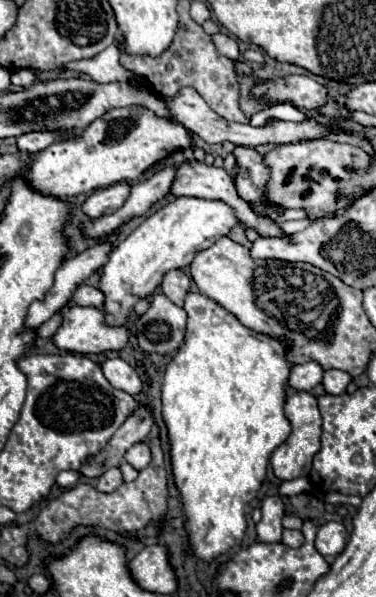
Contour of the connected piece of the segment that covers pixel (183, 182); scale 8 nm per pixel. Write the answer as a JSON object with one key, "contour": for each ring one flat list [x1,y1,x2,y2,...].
{"contour":[[185,160,179,168,177,168,177,174,175,174,175,180,171,184,171,194,173,196,197,196,197,198,207,198,207,200,225,200,235,212,237,216,241,216,241,222,247,226,247,228,255,228,261,236,285,236,279,226,273,222,273,220,257,220,257,214,249,208,249,204,245,204,235,188,233,188,233,180,231,176,223,170,223,168,217,168,213,164,205,164,205,162,197,162,197,160]]}

